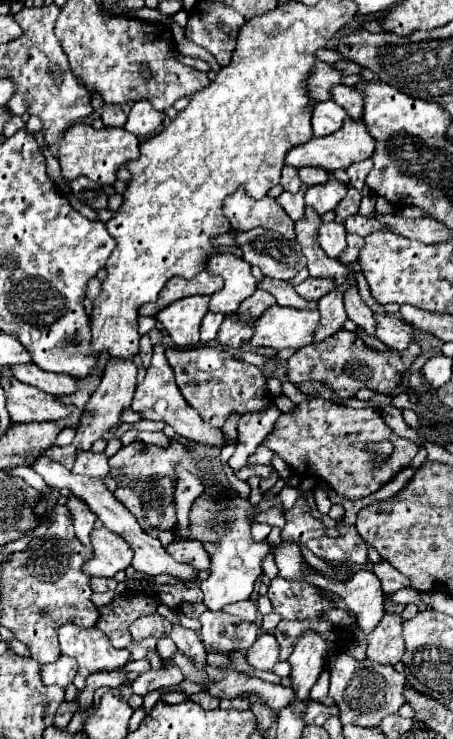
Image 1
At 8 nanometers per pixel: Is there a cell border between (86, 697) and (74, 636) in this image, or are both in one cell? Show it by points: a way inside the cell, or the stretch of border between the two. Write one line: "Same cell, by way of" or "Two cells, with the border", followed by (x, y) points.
Two cells, with the border (81, 690), (84, 690), (86, 679), (92, 673), (96, 673), (96, 671), (103, 670), (115, 671), (116, 669), (125, 668)

